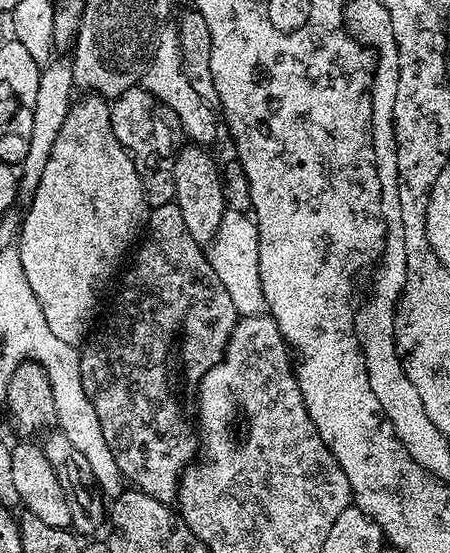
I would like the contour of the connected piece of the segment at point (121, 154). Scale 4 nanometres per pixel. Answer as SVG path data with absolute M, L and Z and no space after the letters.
M90 92L79 97L72 101L65 122L53 143L40 184L29 200L28 206L31 207L27 215L22 215L21 233L17 238L25 278L29 280L29 288L33 288L33 296L37 296L37 304L41 304L41 312L45 312L49 329L53 336L58 336L60 340L65 340L65 344L76 348L82 347L92 333L91 321L95 318L99 297L111 273L126 256L127 249L129 254L144 233L149 217L149 207L141 188L141 180L137 176L137 168L133 168L133 160L117 136L113 136L108 99Z

